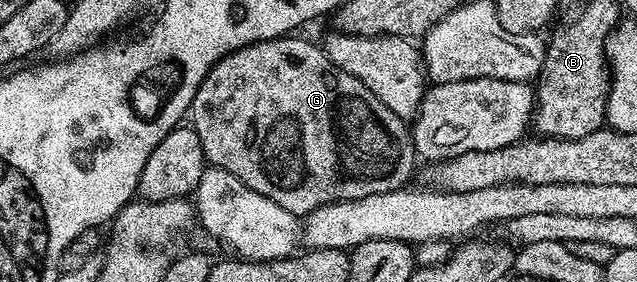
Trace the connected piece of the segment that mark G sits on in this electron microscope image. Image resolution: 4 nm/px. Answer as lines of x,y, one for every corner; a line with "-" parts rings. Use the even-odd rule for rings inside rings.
287,34
277,40
259,39
256,44
235,48
230,55
216,61
210,73
203,78
202,84
193,92
188,120
194,133
200,138
200,146
206,156
207,165
228,170
231,176
239,176
243,184
264,194
269,200
279,204
285,212
293,212
298,218
305,217
312,210
325,204
334,204
337,200
363,200
365,196
397,192
409,181
406,179
414,168
415,160
408,147
407,127
405,130
402,126
403,117
397,116
388,106
384,106
384,102
373,96
355,76
333,64
319,45
317,48
306,40
293,40
294,38
293,35

